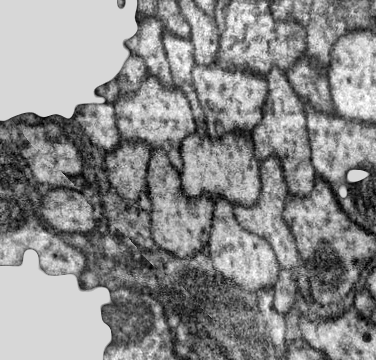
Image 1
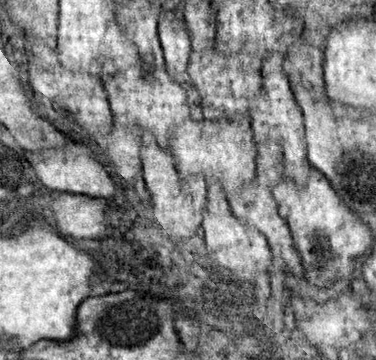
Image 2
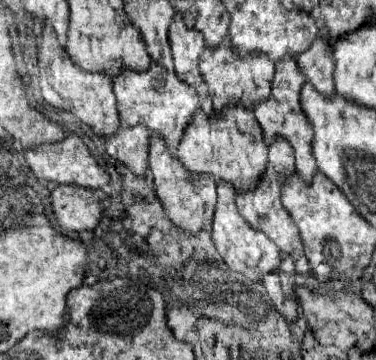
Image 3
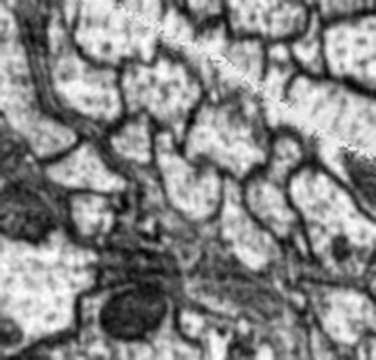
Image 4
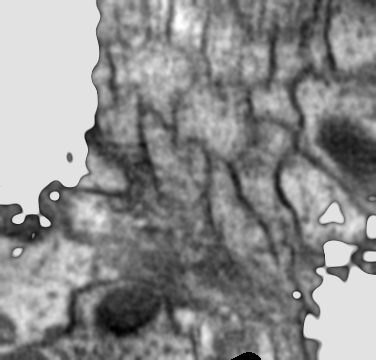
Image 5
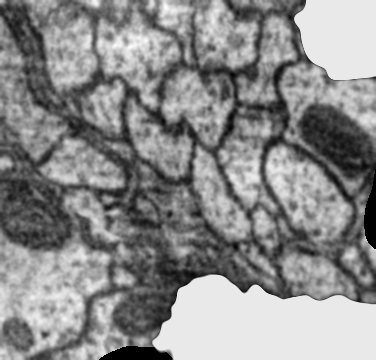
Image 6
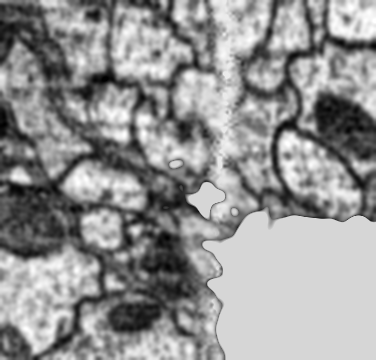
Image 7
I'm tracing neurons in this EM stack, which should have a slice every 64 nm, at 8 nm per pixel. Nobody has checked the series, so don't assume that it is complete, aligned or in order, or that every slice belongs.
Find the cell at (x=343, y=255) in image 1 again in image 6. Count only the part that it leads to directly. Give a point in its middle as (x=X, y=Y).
(x=310, y=201)

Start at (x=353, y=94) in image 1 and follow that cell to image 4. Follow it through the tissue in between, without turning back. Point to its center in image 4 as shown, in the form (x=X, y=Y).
(x=370, y=51)

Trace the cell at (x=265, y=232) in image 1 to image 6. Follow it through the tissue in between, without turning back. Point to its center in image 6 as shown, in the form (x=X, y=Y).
(x=251, y=131)

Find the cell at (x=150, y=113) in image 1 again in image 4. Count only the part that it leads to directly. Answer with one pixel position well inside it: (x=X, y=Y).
(x=169, y=93)

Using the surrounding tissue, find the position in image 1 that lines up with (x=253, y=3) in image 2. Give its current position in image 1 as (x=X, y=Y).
(x=257, y=6)

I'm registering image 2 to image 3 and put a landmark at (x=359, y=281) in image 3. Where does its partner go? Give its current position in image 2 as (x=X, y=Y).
(x=347, y=270)

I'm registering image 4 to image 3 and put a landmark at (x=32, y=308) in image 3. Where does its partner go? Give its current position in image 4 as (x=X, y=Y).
(x=40, y=312)

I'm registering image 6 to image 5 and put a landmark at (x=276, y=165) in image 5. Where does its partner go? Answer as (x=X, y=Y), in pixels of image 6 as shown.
(x=263, y=160)

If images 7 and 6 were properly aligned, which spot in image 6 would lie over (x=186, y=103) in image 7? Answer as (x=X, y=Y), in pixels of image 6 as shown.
(x=173, y=88)

